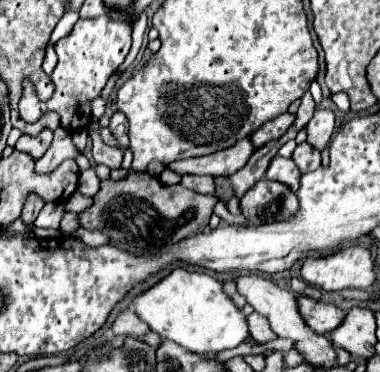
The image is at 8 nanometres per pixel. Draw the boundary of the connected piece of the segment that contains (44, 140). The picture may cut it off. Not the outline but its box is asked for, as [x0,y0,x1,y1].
[16,128,52,160]

